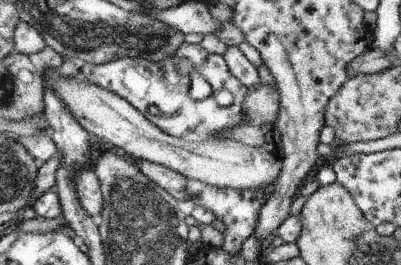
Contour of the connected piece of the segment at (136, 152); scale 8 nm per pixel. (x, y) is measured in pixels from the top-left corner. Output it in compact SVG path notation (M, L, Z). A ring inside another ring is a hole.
M47 67L43 71L42 82L47 84L47 88L51 88L61 104L68 106L71 116L91 135L100 138L100 141L111 143L114 148L124 153L126 156L132 157L134 160L149 160L149 162L161 164L174 170L187 180L197 180L203 183L211 184L219 188L235 188L237 190L263 190L268 193L271 186L276 183L280 173L282 172L282 160L280 154L267 152L263 148L253 148L235 140L217 138L211 141L189 141L184 138L169 136L160 128L157 128L152 122L149 122L139 110L129 104L127 100L118 96L114 92L101 88L97 84L93 84L80 75L74 78L67 78L60 74L58 68Z

